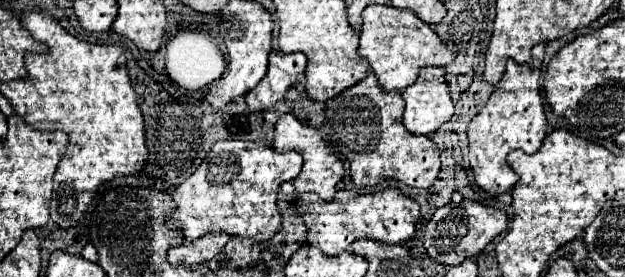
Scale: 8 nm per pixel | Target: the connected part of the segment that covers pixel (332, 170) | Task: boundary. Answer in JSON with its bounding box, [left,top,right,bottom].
[272,114,344,202]

